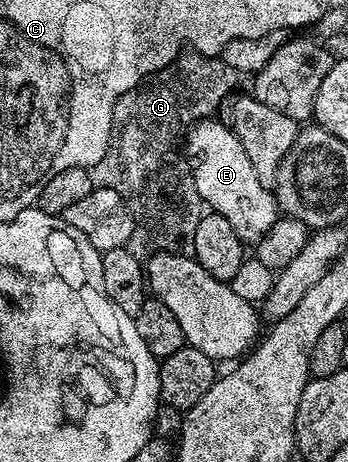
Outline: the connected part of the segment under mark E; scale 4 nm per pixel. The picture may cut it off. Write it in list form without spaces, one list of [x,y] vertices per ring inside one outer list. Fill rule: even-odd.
[[[218,120],[196,122],[185,135],[185,158],[196,195],[203,197],[214,213],[225,216],[244,243],[254,244],[266,236],[281,216],[279,204],[272,187],[261,184],[245,148],[241,148],[237,136],[226,124]]]

